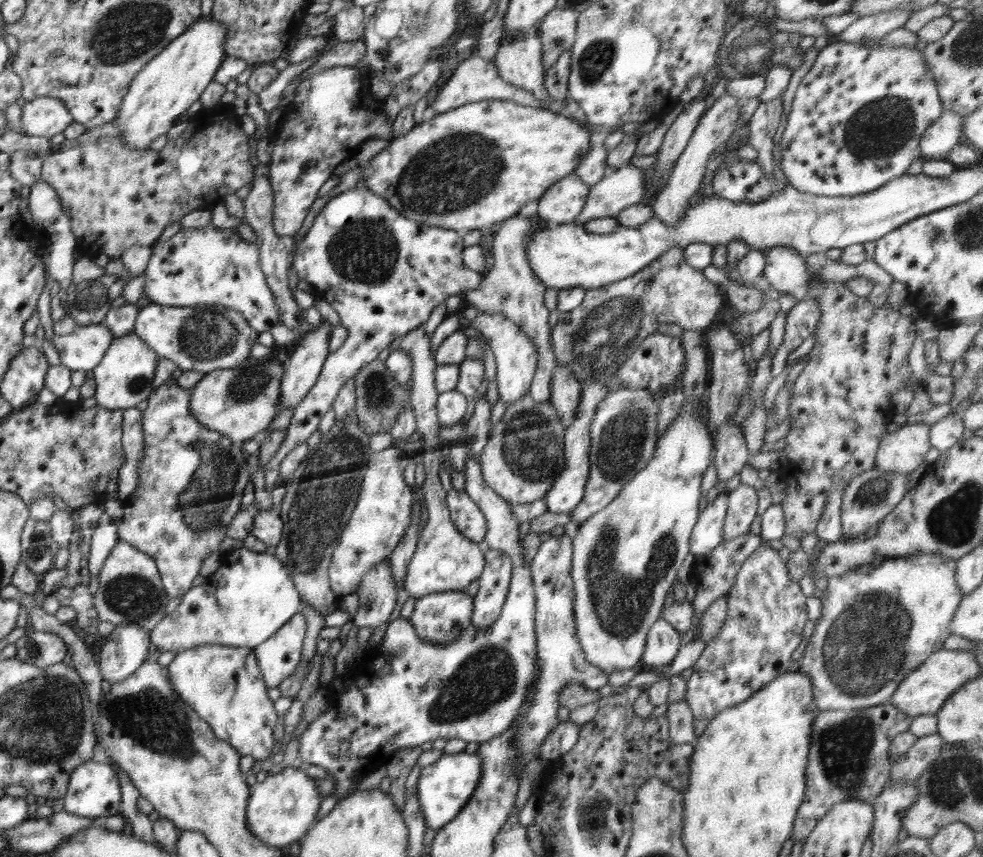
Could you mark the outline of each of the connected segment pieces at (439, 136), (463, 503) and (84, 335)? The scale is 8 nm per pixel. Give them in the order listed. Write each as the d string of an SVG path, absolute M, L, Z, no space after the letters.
M478 101L471 102L457 109L438 114L430 120L426 120L410 130L410 133L402 137L394 138L389 141L388 146L370 161L369 167L364 167L362 174L365 178L365 188L372 194L377 194L386 199L386 202L394 207L402 216L413 220L414 222L424 223L428 226L437 226L443 229L455 230L461 237L471 230L478 230L501 223L506 219L518 215L520 210L532 200L538 200L554 183L561 178L574 173L576 165L581 161L582 155L588 152L590 148L590 132L582 125L582 121L577 117L565 116L562 112L555 110L542 110L536 106L524 106L514 101Z
M450 490L447 508L452 523L463 537L476 543L484 540L487 532L484 513L463 491Z
M40 314L39 323L44 324L44 339L54 343L62 364L71 371L96 369L114 339L113 331L102 323L78 326L68 336L52 334L50 314Z

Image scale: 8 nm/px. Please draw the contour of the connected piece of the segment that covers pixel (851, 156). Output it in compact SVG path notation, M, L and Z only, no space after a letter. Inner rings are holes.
M835 39L826 48L818 51L816 62L812 64L812 68L803 77L796 90L790 110L788 124L786 124L784 134L779 141L779 147L782 148L780 167L787 178L787 184L800 192L830 197L849 197L866 194L899 176L906 175L907 168L914 161L922 158L919 142L924 132L935 121L938 121L940 114L944 111L935 78L929 71L928 66L926 66L926 62L924 62L921 50L916 50L916 48L914 50L912 48L886 48L886 46L870 48L870 46L860 46L860 43L841 42Z

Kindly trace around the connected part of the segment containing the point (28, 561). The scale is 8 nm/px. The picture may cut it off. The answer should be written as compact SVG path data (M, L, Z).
M29 517L22 534L22 563L33 573L41 576L53 567L50 553L51 528L47 522Z

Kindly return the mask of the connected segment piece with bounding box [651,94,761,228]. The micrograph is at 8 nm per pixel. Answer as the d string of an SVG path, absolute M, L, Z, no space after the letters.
M723 94L721 97L710 101L710 107L700 118L698 127L694 130L694 134L689 138L686 148L682 151L682 156L676 161L671 175L651 204L656 218L659 218L669 228L679 225L678 221L681 221L681 216L688 208L691 198L698 195L697 192L702 186L708 158L713 152L724 146L736 129L746 125L752 119L760 103L761 100L758 97L739 99L731 94Z

